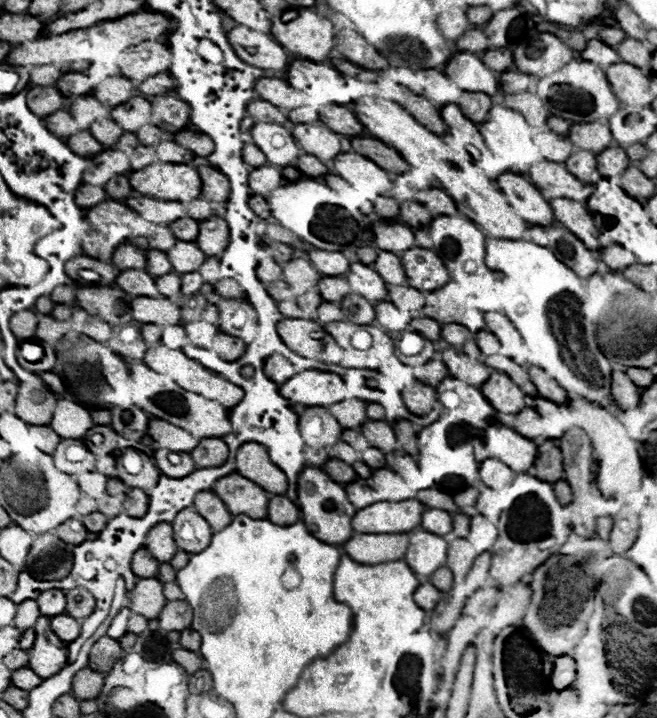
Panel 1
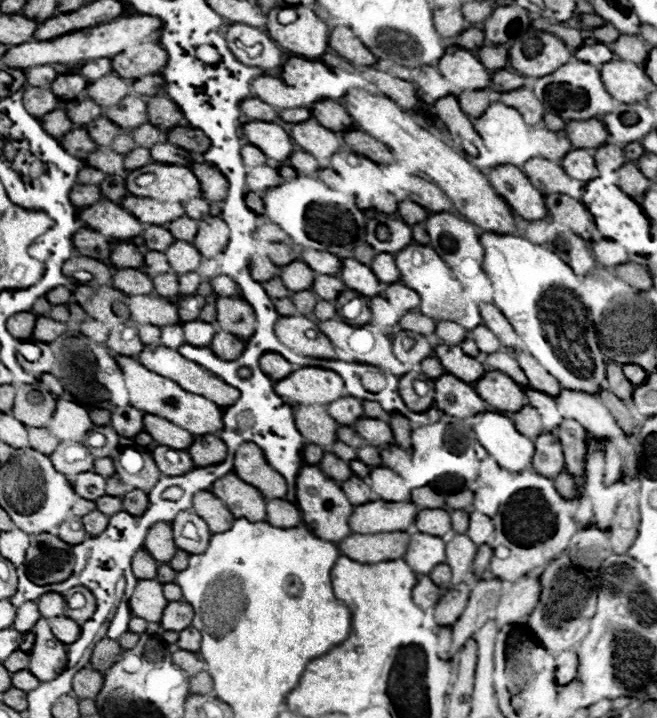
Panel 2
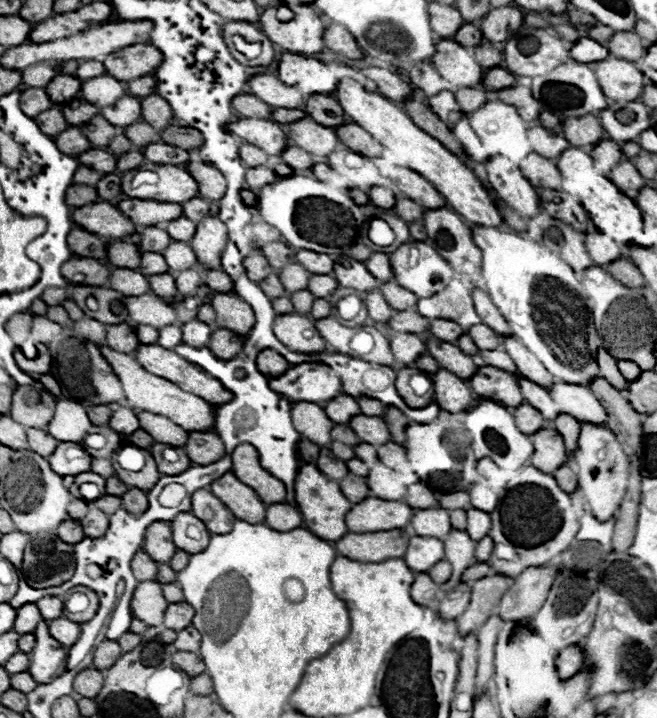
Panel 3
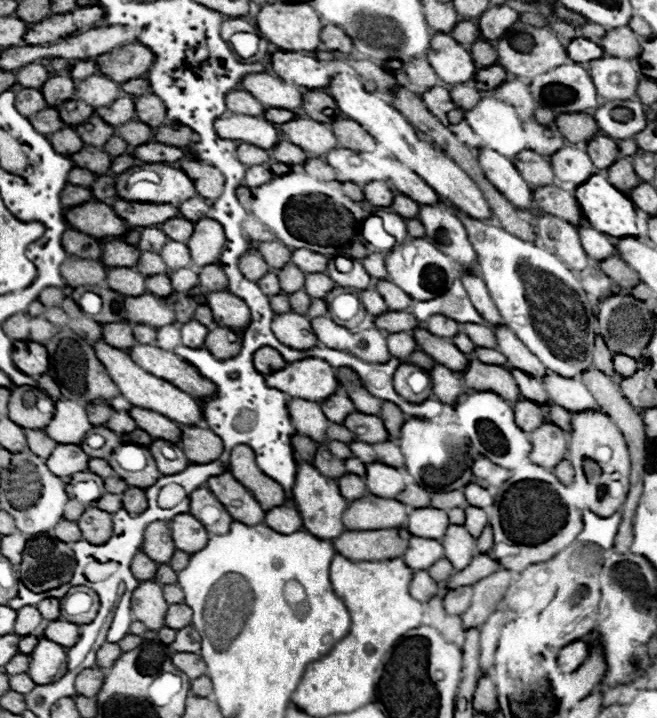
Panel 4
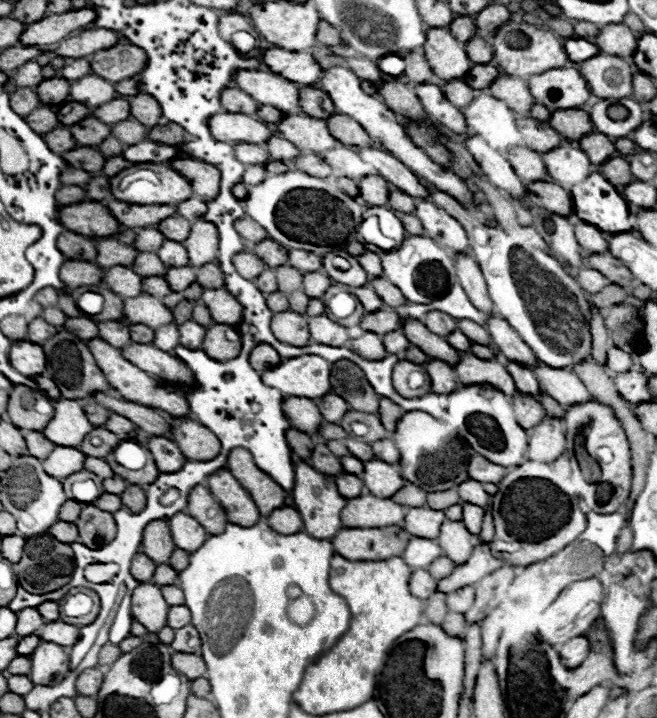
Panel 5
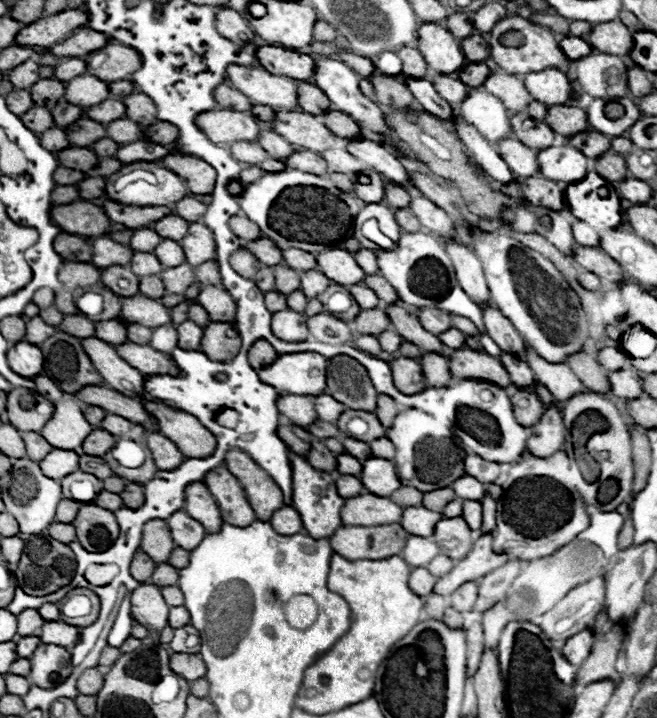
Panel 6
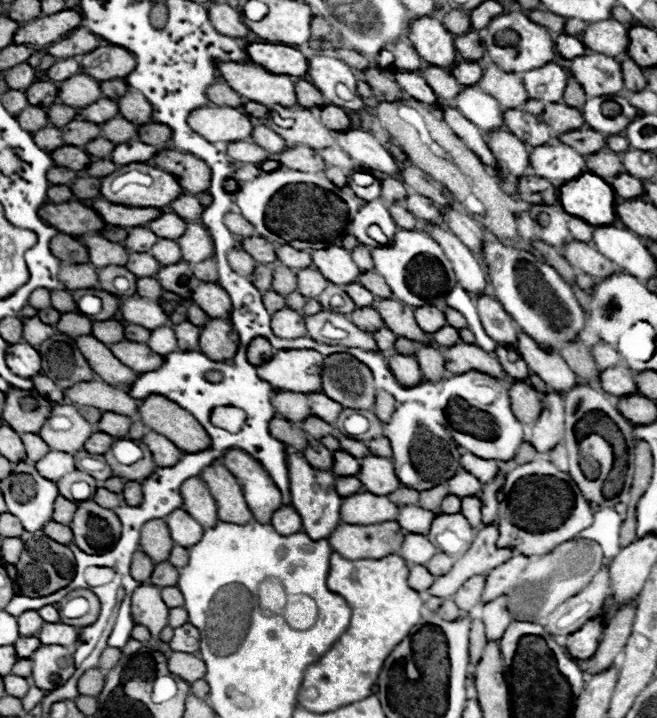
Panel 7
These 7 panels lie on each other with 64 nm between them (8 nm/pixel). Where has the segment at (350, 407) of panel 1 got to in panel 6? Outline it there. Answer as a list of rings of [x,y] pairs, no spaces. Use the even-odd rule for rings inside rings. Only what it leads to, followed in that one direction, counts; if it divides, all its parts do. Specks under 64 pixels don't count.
[[[328,394],[314,396],[312,402],[314,402],[314,408],[316,408],[318,418],[324,418],[324,422],[336,422],[336,418],[346,410],[344,404],[340,404],[338,400],[334,400]]]

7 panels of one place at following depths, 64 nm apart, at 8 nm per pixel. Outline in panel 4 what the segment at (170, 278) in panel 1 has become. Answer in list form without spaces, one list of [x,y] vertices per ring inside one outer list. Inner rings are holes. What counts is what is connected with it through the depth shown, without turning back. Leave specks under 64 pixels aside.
[[[166,274],[164,276],[146,277],[146,290],[156,294],[156,296],[170,296],[174,292]]]

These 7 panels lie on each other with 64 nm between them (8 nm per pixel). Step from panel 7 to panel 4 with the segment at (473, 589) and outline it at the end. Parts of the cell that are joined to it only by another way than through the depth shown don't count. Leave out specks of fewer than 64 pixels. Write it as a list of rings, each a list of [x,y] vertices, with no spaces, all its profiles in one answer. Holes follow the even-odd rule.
[[[460,586],[460,590],[452,590],[444,596],[446,614],[462,614],[468,610],[472,602],[472,586]]]

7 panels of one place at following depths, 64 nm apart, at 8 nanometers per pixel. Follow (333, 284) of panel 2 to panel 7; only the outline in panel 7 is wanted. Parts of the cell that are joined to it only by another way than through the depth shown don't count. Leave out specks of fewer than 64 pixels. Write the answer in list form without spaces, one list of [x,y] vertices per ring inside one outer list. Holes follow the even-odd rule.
[[[308,268],[308,270],[296,270],[298,278],[298,292],[306,298],[318,298],[318,294],[330,284],[318,270]]]

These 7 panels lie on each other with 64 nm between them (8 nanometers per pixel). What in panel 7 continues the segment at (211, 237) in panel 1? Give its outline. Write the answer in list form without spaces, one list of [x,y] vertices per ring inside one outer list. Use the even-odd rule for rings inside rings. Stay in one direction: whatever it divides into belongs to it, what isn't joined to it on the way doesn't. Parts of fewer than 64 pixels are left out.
[[[186,224],[186,232],[176,240],[176,244],[180,244],[182,260],[188,264],[214,256],[214,242],[202,224]]]

